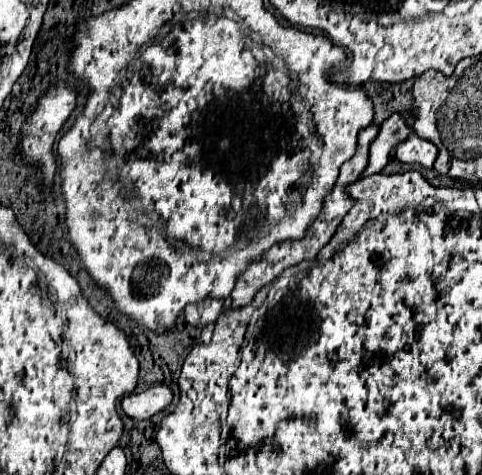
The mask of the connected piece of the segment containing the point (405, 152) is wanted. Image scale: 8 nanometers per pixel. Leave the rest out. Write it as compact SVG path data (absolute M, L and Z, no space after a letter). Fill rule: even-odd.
M411 133L403 143L399 143L399 147L395 149L395 157L401 163L419 163L431 169L437 159L437 147L431 141L425 141Z

